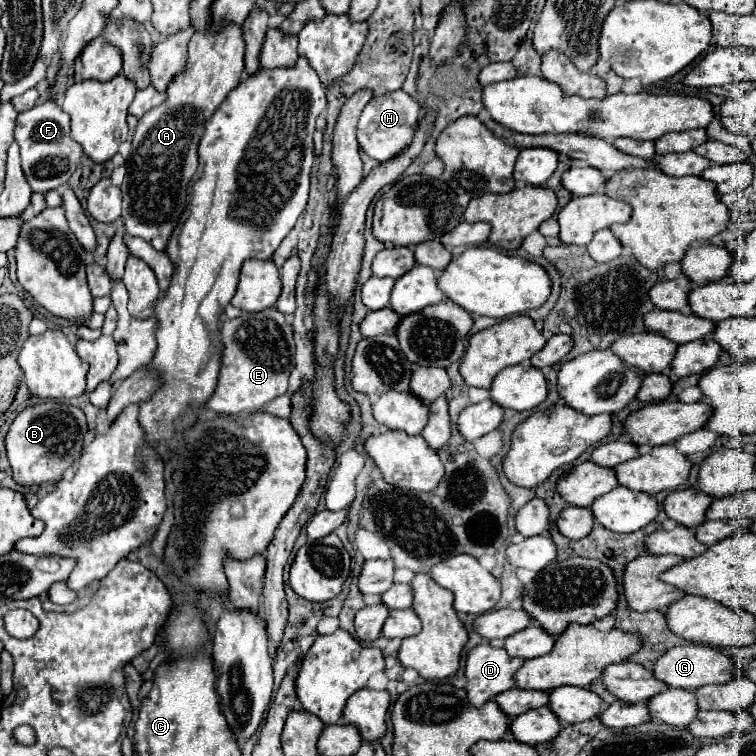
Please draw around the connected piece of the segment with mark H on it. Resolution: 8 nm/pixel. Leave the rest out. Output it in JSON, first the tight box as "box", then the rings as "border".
{"box":[356,90,420,162],"border":[[[394,90],[390,94],[374,96],[360,114],[356,126],[356,140],[370,158],[384,162],[390,156],[396,156],[410,146],[418,120],[420,120],[420,104],[412,100],[404,90]]]}

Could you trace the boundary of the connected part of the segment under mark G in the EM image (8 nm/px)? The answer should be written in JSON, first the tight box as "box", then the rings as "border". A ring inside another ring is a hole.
{"box":[654,644,736,690],"border":[[[684,644],[684,646],[674,646],[666,650],[654,664],[654,674],[660,682],[672,688],[686,688],[686,690],[696,690],[706,684],[724,684],[728,680],[734,680],[736,668],[734,662],[720,650],[712,646],[702,646],[702,644]]]}

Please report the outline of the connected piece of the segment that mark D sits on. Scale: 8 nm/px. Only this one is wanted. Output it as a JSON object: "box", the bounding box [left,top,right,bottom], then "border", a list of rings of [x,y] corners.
{"box":[466,644,524,706],"border":[[[478,644],[466,654],[466,694],[472,706],[482,706],[484,702],[492,700],[496,694],[510,690],[514,686],[514,674],[524,664],[522,658],[512,658],[504,648],[494,648],[490,644]]]}

